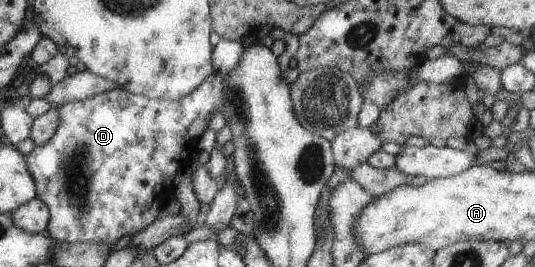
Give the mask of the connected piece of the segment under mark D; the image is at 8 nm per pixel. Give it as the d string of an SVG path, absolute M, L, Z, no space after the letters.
M218 72L212 73L204 82L201 82L190 94L175 101L162 99L149 99L142 95L135 95L124 90L122 87L97 94L92 98L85 98L81 101L64 103L57 109L59 117L58 129L54 136L42 144L35 146L32 152L26 156L26 165L34 183L36 184L36 197L40 198L49 209L49 220L46 226L48 234L57 242L74 243L86 242L93 244L115 244L124 236L134 237L138 232L145 230L150 224L153 224L160 216L167 199L174 197L174 176L188 167L188 162L193 155L199 155L198 141L201 135L208 130L208 120L216 111L220 111L224 100L225 82L222 75Z

